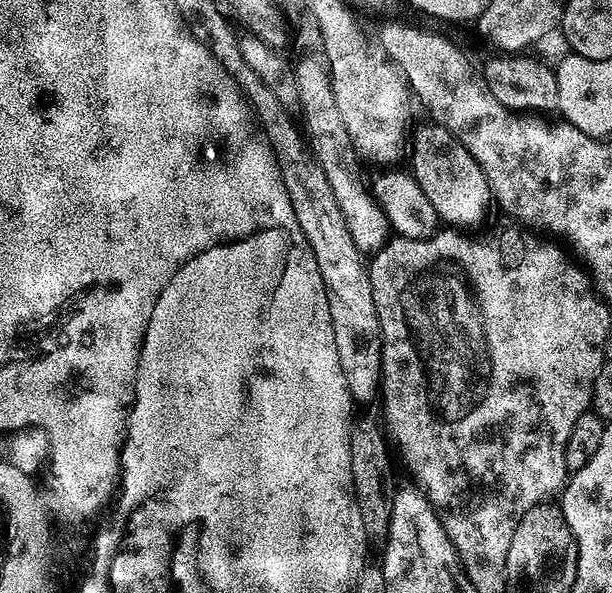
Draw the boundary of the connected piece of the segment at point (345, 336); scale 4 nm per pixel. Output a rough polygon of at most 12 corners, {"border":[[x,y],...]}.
{"border":[[272,143],[318,261],[345,388],[382,381],[369,264],[309,148]]}

